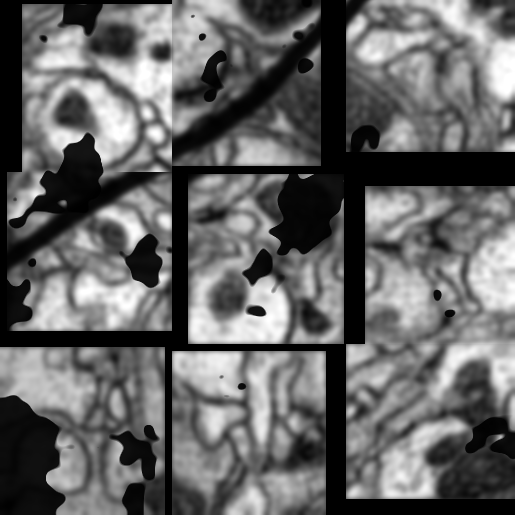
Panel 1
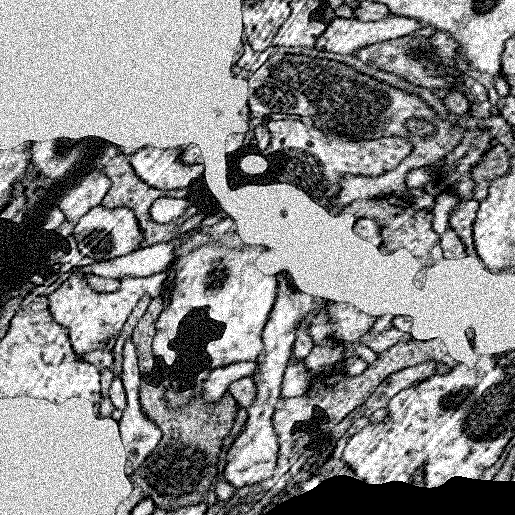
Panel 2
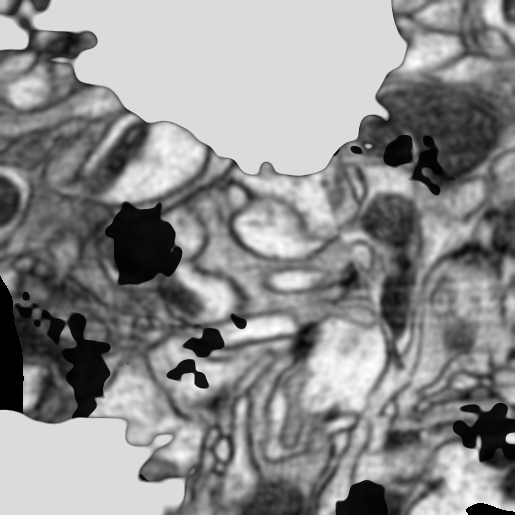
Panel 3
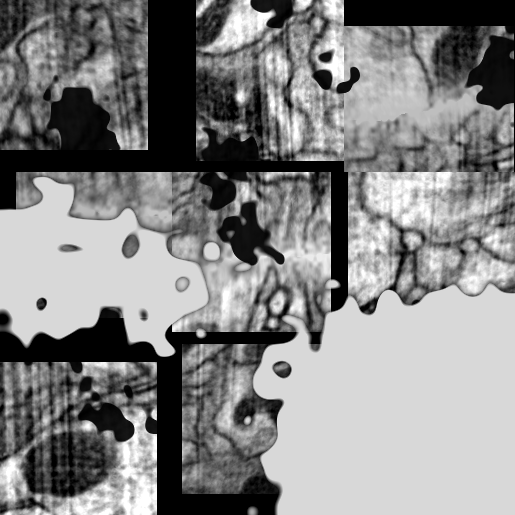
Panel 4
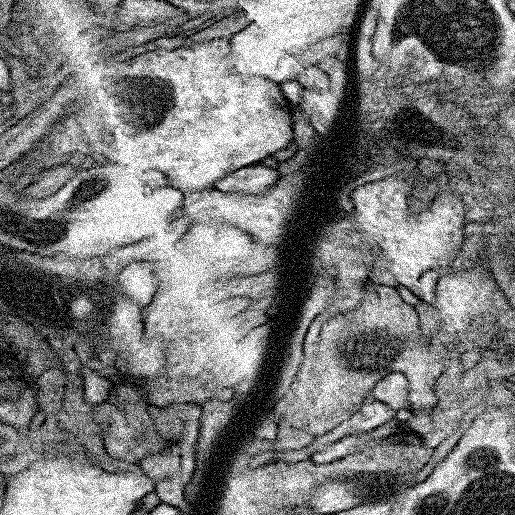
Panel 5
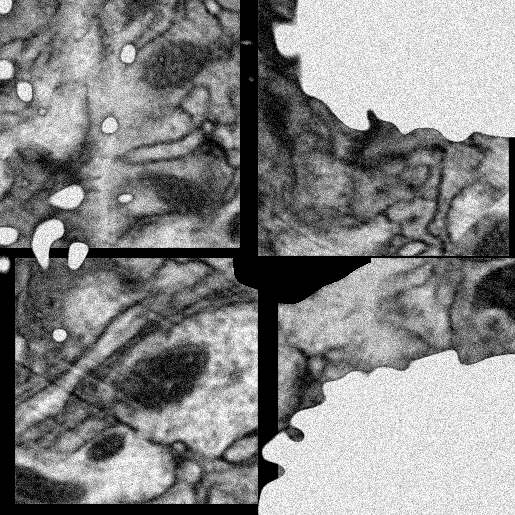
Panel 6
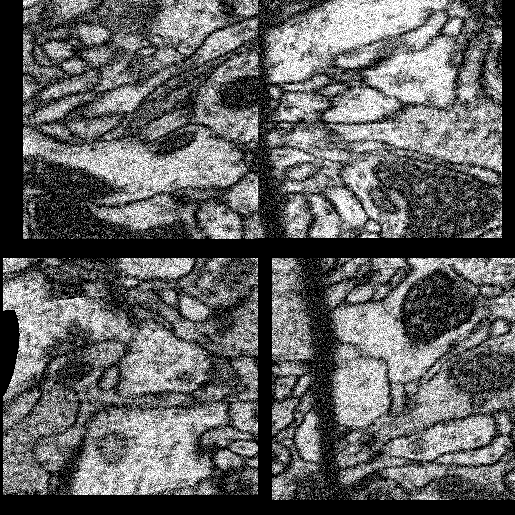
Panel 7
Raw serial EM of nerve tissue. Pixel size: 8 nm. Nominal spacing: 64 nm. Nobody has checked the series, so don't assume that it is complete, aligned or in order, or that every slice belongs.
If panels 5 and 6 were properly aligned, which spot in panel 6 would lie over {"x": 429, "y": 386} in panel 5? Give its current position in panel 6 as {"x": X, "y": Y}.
{"x": 230, "y": 100}

